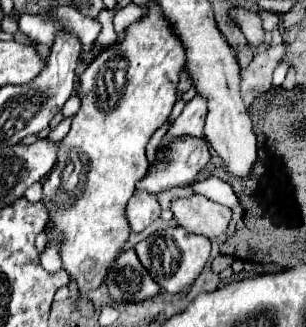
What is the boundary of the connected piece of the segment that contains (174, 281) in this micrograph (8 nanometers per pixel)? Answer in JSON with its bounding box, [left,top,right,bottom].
[136,227,210,295]

